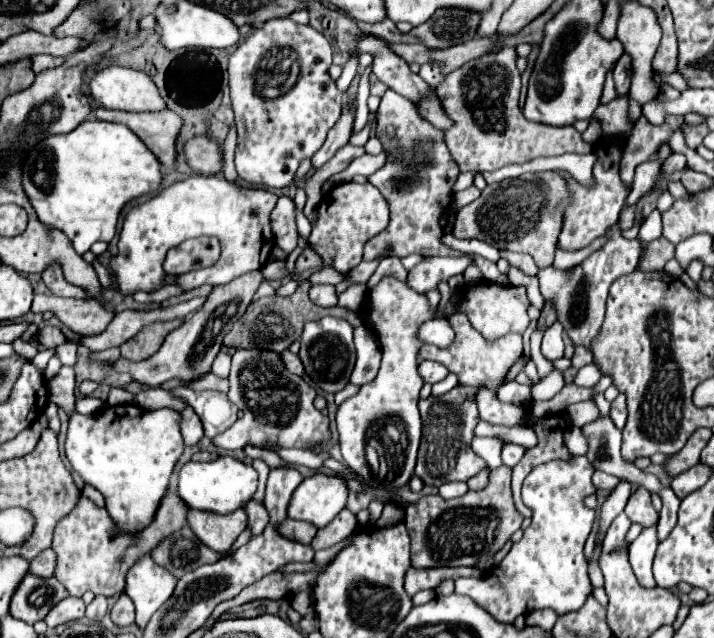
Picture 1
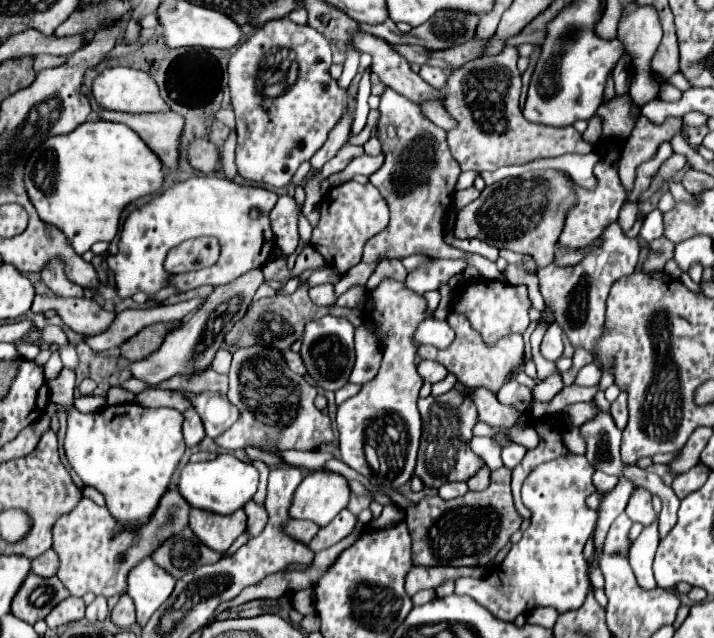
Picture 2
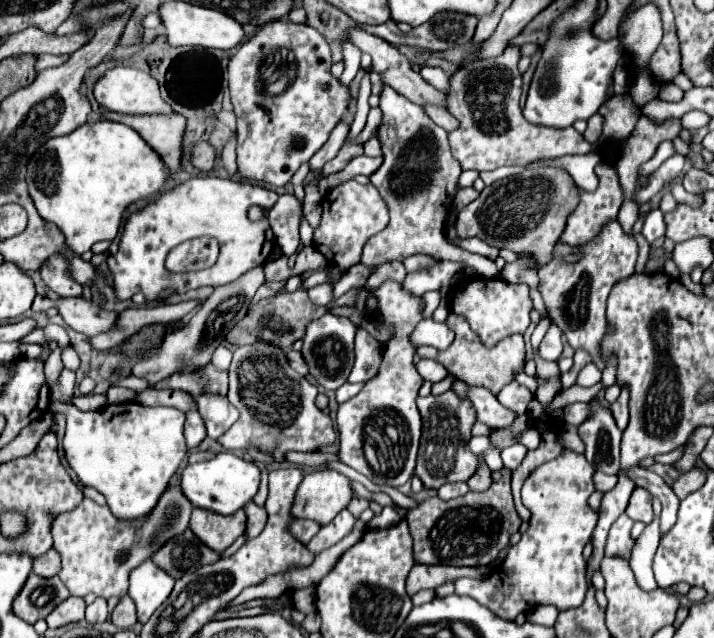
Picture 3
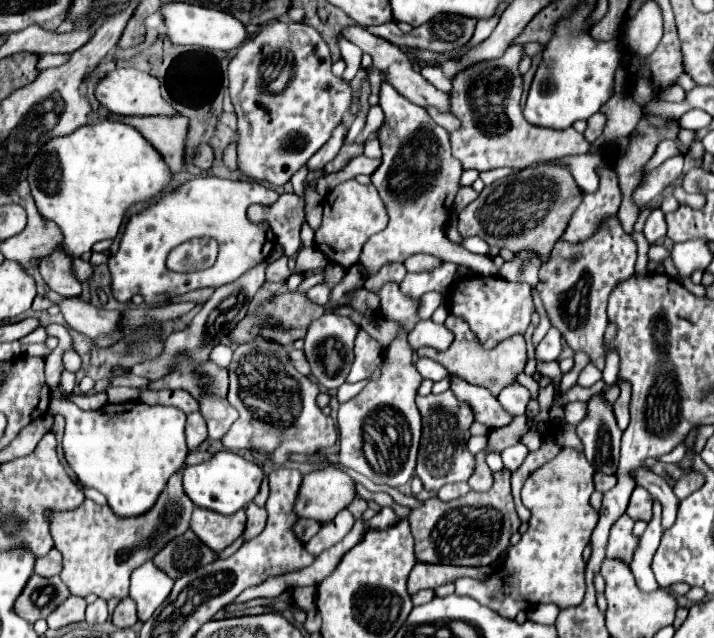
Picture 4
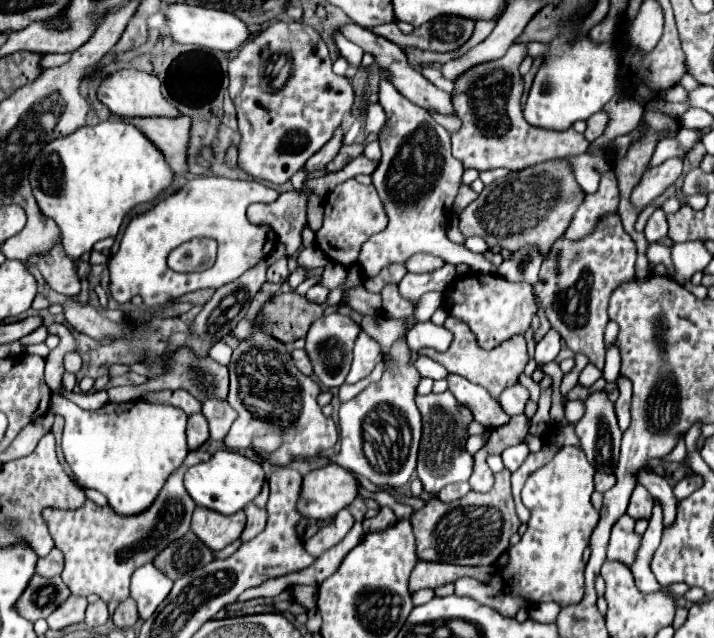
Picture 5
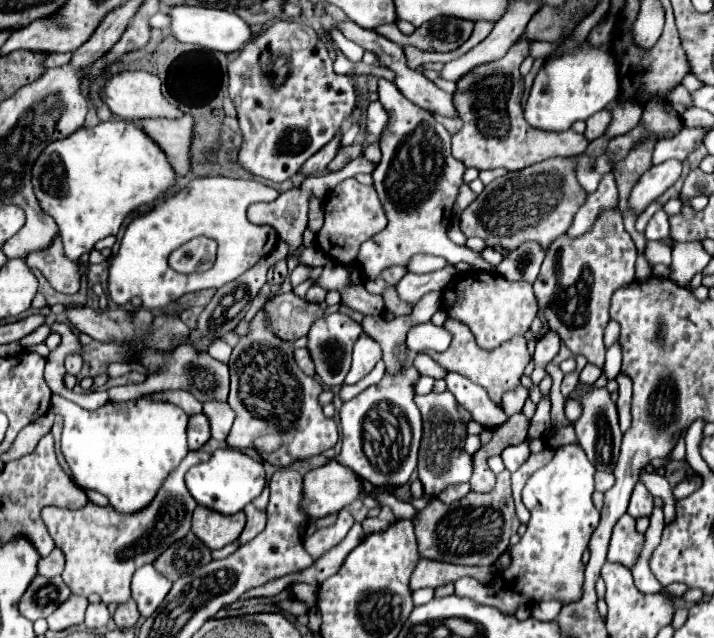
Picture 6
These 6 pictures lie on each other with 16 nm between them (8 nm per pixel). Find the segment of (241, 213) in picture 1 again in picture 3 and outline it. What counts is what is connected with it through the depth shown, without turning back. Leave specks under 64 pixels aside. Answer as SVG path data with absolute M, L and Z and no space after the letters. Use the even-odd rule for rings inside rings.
M196 176L186 180L184 184L172 188L162 194L158 200L150 202L144 210L132 214L124 226L120 238L118 254L108 258L108 268L114 278L114 294L118 300L128 300L134 294L142 292L146 296L146 304L162 304L164 298L160 294L170 290L172 294L184 294L192 288L202 286L222 286L234 282L238 276L268 260L274 250L274 234L266 220L252 222L248 218L248 208L252 204L260 204L270 208L278 200L274 190L268 190L260 184L252 182L236 182L218 176ZM198 236L212 236L220 244L218 264L212 268L190 272L190 274L172 274L166 270L164 262L168 252ZM264 242L266 242L266 258L264 258Z

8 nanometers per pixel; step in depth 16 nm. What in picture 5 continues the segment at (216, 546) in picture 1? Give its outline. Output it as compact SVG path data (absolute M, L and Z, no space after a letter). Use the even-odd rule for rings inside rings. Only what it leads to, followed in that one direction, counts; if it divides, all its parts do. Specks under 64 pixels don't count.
M196 508L192 516L192 532L208 544L210 550L220 550L240 538L246 524L246 514L236 512L236 516L220 516L208 508Z

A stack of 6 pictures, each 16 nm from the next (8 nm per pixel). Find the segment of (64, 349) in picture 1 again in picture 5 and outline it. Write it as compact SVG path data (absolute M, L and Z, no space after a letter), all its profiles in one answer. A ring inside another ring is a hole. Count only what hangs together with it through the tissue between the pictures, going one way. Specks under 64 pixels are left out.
M76 352L66 354L66 358L64 358L64 366L66 366L66 370L68 370L70 374L78 374L80 368L82 368L82 358L80 358L80 354L76 354Z

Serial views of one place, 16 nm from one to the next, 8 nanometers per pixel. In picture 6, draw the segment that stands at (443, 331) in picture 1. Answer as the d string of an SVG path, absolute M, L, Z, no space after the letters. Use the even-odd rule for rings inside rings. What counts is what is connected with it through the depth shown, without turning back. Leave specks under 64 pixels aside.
M432 322L420 324L408 332L408 350L412 352L424 352L424 350L436 350L442 352L450 346L452 336L442 328L434 326Z

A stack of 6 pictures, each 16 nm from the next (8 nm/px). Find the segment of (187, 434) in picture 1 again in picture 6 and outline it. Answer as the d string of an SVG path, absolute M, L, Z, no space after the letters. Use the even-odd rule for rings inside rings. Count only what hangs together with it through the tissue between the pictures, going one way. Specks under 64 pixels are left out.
M204 414L190 416L188 422L188 446L190 450L200 450L210 440L210 418Z

